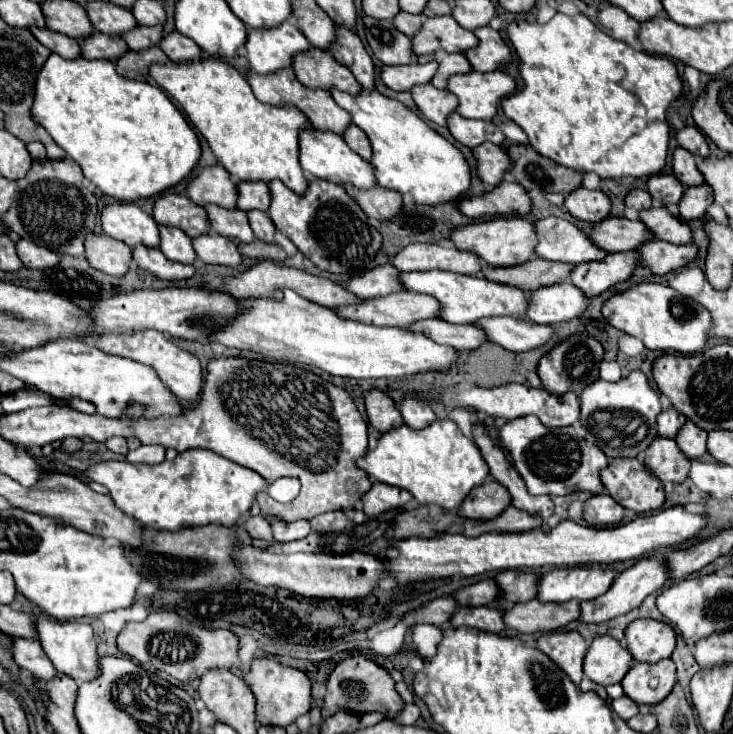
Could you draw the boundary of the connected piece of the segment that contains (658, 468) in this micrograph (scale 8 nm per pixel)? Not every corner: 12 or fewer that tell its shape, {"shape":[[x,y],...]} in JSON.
{"shape":[[657,437],[645,451],[647,471],[659,481],[683,483],[691,461],[677,443]]}

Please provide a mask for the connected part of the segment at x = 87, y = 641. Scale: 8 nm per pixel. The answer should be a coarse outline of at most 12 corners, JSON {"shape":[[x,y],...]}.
{"shape":[[37,617],[39,643],[59,673],[101,675],[89,623]]}

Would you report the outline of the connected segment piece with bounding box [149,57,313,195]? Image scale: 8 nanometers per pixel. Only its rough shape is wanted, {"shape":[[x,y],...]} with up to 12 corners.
{"shape":[[227,61],[153,65],[235,181],[309,189],[295,107]]}

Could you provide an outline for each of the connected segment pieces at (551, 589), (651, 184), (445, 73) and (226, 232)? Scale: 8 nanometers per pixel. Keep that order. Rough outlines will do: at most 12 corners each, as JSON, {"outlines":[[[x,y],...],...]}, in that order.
{"outlines":[[[553,569],[539,577],[537,599],[589,601],[615,571]],[[655,175],[647,181],[651,197],[677,207],[685,193],[673,175]],[[437,51],[417,57],[419,63],[437,61],[431,85],[447,89],[449,77],[471,71],[461,53]],[[205,207],[211,229],[239,243],[255,239],[241,209]]]}

